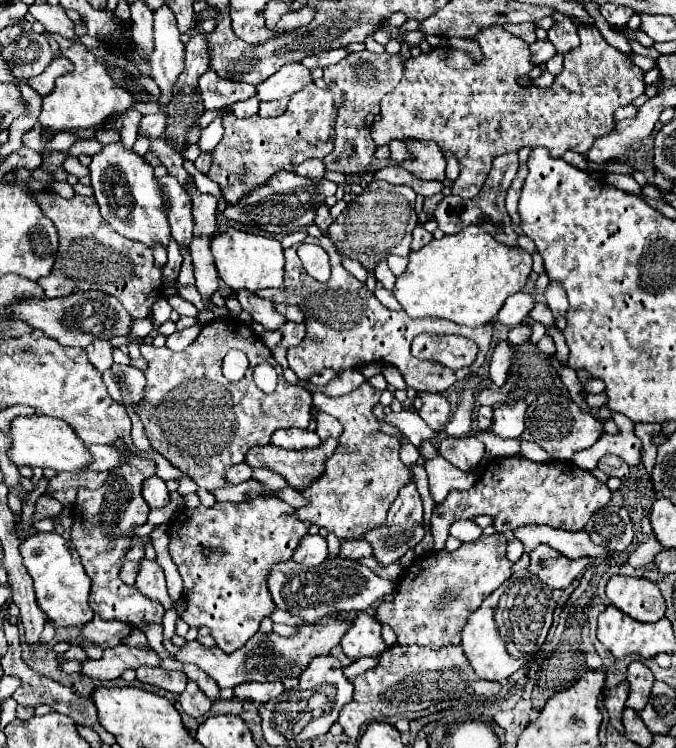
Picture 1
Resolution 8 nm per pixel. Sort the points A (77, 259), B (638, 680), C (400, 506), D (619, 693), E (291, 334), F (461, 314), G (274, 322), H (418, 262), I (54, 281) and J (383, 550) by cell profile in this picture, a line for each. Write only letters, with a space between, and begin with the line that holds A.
A I
B
C J
D
E
F H
G

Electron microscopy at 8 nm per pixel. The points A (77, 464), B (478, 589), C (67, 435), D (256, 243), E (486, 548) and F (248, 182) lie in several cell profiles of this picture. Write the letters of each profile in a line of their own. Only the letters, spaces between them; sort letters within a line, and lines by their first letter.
A C
B E
D
F

